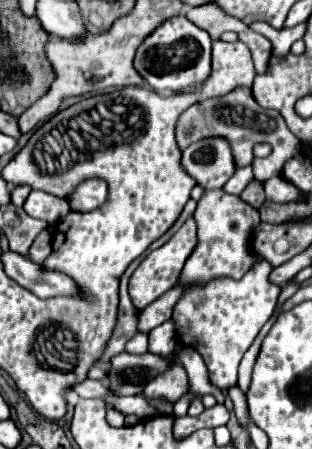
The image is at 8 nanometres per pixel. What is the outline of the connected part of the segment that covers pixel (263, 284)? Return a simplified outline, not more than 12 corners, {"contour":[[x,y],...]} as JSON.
{"contour":[[258,257],[240,281],[186,285],[178,341],[210,383],[236,385],[278,287]]}

